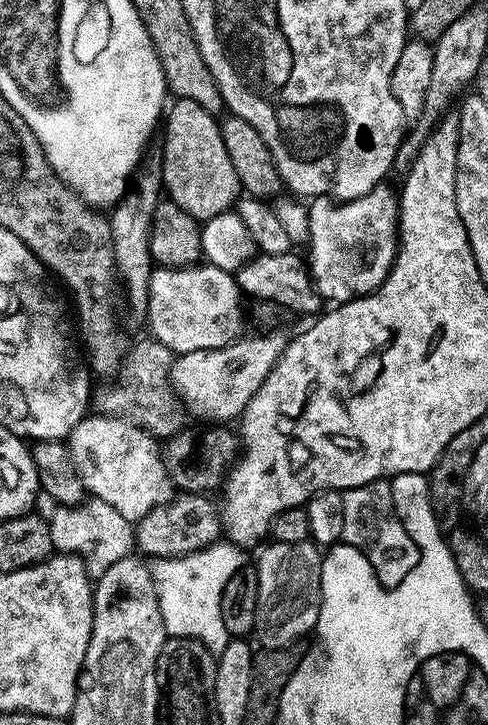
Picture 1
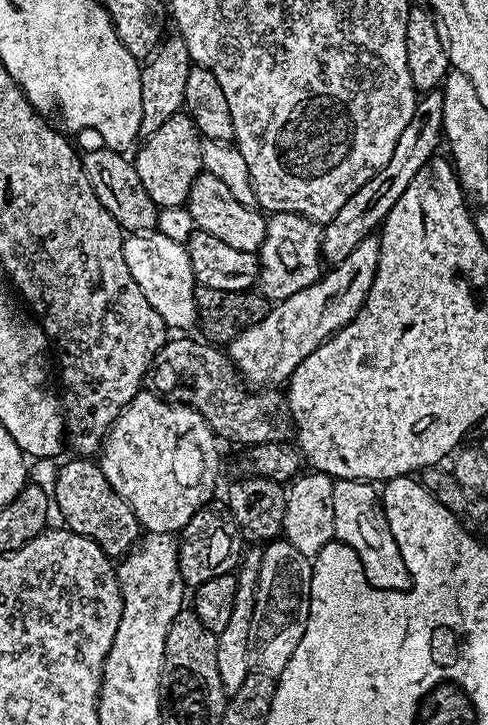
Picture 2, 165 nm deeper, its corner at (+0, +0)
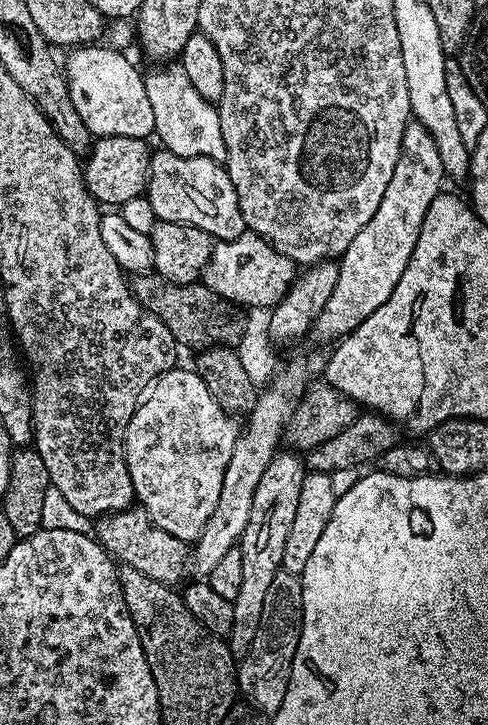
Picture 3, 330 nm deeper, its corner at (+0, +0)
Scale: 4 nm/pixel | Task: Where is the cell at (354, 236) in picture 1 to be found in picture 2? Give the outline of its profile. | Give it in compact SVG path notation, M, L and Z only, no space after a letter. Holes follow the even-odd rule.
M273 212L267 217L265 240L258 251L260 274L258 288L269 301L279 302L306 290L322 275L322 257L320 255L321 229L313 221L298 214Z

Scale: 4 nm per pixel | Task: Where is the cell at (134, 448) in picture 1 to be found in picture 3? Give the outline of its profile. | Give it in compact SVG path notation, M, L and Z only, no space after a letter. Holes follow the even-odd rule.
M173 366L163 372L154 381L151 391L136 405L136 413L130 418L124 432L124 457L139 507L145 508L148 516L162 526L166 534L174 534L174 538L185 542L194 542L218 506L222 478L226 474L230 454L234 454L238 424L232 421L235 419L229 413L222 410L222 406L218 406L218 402L214 402L214 394L206 390L206 382L202 382L195 370L188 369L187 372L180 367Z

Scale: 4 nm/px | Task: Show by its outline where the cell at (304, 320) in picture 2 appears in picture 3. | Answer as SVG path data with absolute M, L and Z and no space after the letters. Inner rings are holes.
M410 122L402 134L402 146L398 154L398 166L394 166L394 175L390 177L390 186L386 186L386 194L382 194L382 202L378 202L378 210L374 210L374 218L358 230L354 242L345 250L339 261L340 277L338 286L334 286L334 294L330 294L322 314L318 314L314 332L324 340L339 341L350 333L390 294L394 294L394 286L398 286L398 278L402 278L402 270L412 257L414 246L418 242L418 234L422 230L422 218L426 218L426 210L430 210L430 202L442 191L440 184L446 180L442 166L442 158L438 158L438 146L434 138L426 130L426 126Z

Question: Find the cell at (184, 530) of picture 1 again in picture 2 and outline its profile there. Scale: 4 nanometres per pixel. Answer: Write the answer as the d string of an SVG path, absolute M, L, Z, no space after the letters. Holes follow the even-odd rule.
M209 502L203 505L178 533L180 576L185 585L195 586L202 582L210 582L210 578L218 578L222 574L232 572L242 559L240 527L234 522L227 503L216 503Z

